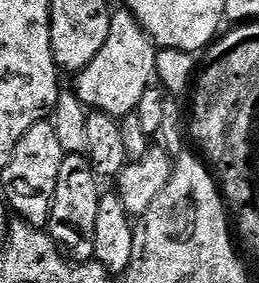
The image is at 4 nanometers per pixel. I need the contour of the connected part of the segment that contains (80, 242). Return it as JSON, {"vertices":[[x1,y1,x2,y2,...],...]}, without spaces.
{"vertices":[[65,155,55,182,55,198,47,231,65,259,74,264,88,264,95,254,95,218,103,195,102,189,97,189,97,184,99,177,94,174,88,155]]}

